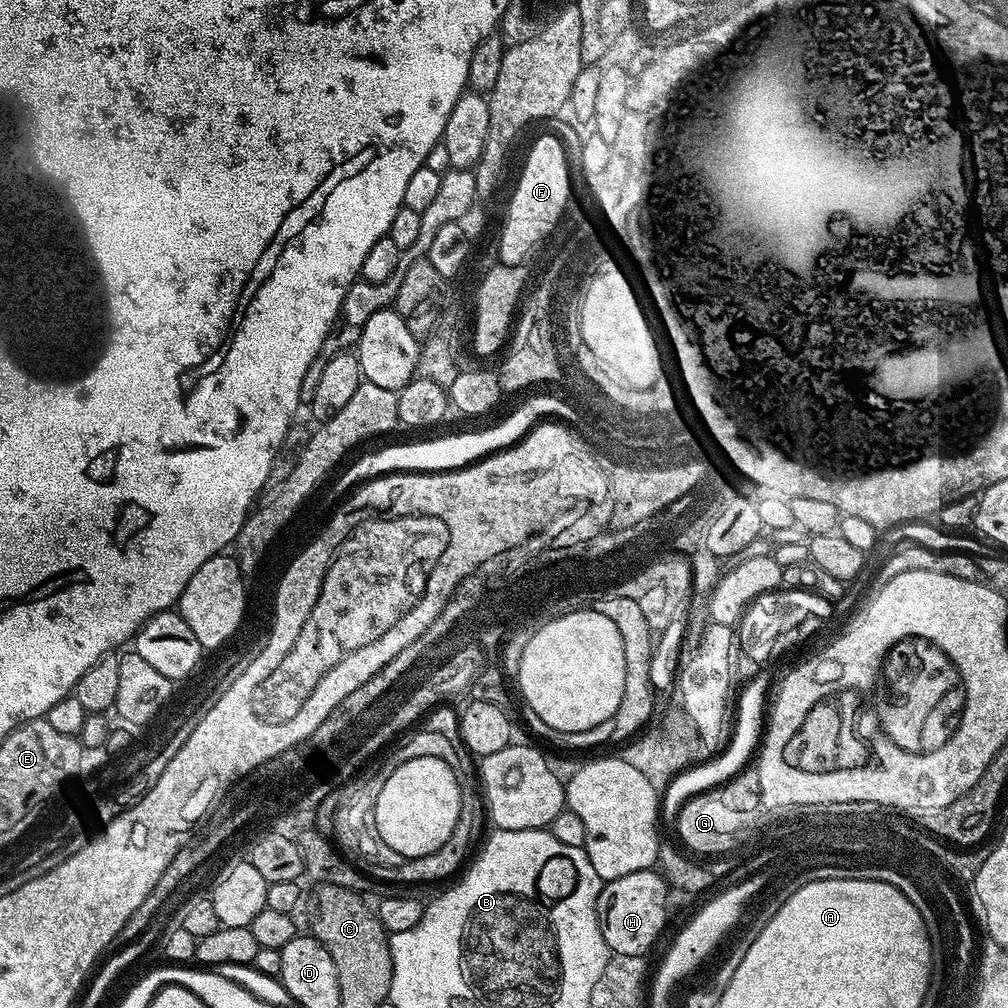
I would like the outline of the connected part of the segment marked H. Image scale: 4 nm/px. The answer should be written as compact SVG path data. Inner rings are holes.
M647 868L626 874L603 885L600 898L600 929L609 953L616 956L641 956L652 948L668 920L670 885L659 871Z

